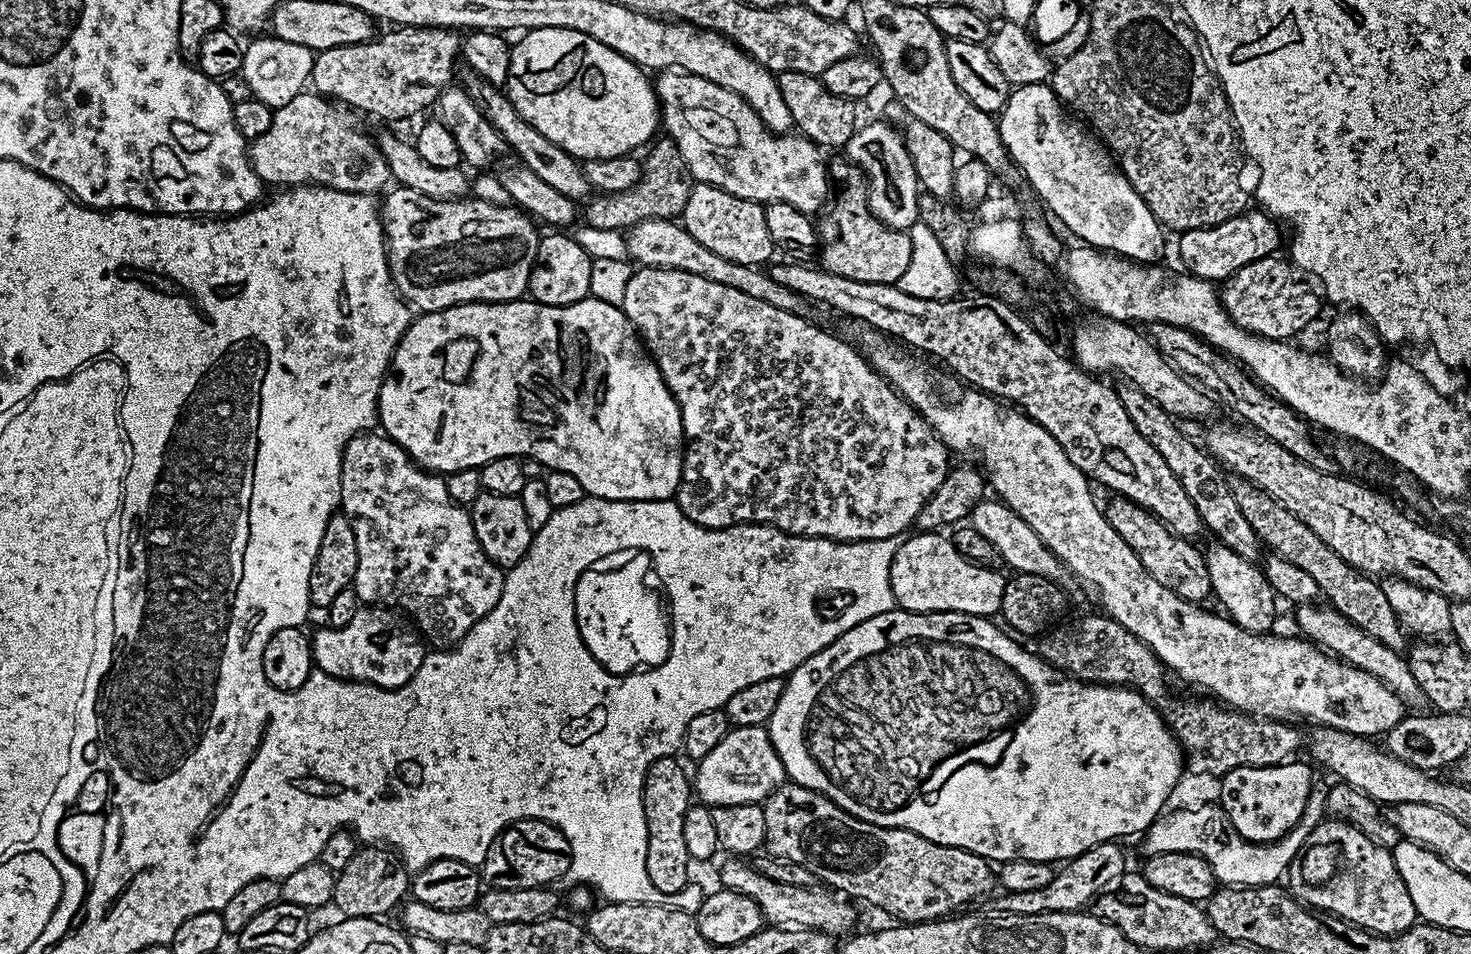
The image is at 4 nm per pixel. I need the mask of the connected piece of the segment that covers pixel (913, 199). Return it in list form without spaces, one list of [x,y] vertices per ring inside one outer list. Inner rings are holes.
[[[887,122],[857,127],[846,145],[846,156],[868,179],[866,203],[871,212],[888,228],[908,230],[917,222],[918,196],[922,189],[914,162],[904,145],[904,138]]]

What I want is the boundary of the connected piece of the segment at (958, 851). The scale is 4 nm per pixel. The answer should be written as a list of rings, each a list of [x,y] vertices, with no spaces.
[[[785,782],[763,801],[762,807],[766,814],[764,848],[767,855],[775,856],[778,860],[789,860],[798,866],[806,866],[806,870],[810,870],[810,874],[814,874],[821,885],[853,901],[865,900],[866,903],[897,916],[897,921],[921,924],[923,920],[951,917],[967,909],[964,908],[967,904],[986,895],[992,887],[997,887],[998,880],[994,875],[993,865],[984,857],[964,848],[930,842],[905,828],[871,824],[842,810],[830,798],[806,786]]]

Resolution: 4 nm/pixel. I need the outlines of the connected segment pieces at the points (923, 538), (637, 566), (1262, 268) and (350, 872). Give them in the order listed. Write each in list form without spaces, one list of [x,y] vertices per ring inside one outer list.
[[[916,532],[905,537],[890,566],[890,586],[895,605],[906,612],[958,612],[993,617],[1000,611],[1007,577],[970,562],[945,533]]]
[[[631,544],[612,549],[596,560],[588,560],[588,564],[580,568],[580,588],[576,588],[576,592],[580,592],[584,626],[592,628],[592,636],[582,636],[588,656],[592,656],[609,676],[617,676],[619,680],[648,677],[654,667],[652,647],[655,644],[671,646],[676,641],[676,608],[672,608],[672,592],[668,592],[668,584],[664,584],[664,576],[660,576],[656,552],[652,552],[652,548],[640,548],[640,544]]]
[[[1275,255],[1250,262],[1250,266],[1242,266],[1242,270],[1223,281],[1222,307],[1231,320],[1247,332],[1264,336],[1267,340],[1288,342],[1315,322],[1322,296],[1317,289],[1315,292],[1311,288],[1313,285],[1301,275],[1291,259],[1280,259],[1279,255]]]
[[[364,846],[335,877],[332,904],[344,918],[384,918],[396,903],[399,905],[409,895],[409,892],[410,872],[399,855],[387,846]]]

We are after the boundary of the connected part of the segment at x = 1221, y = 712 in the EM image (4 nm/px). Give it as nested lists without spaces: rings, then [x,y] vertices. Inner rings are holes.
[[[1097,614],[1097,616],[1080,616],[1069,624],[1060,622],[1054,628],[1039,637],[1040,659],[1051,664],[1058,672],[1066,672],[1076,680],[1082,680],[1085,684],[1111,684],[1113,686],[1127,686],[1135,688],[1156,707],[1160,717],[1168,723],[1169,730],[1176,735],[1180,747],[1186,757],[1186,764],[1193,773],[1209,772],[1212,775],[1223,777],[1224,773],[1235,768],[1269,768],[1275,764],[1283,764],[1300,748],[1300,732],[1288,722],[1278,720],[1265,720],[1249,716],[1246,712],[1238,712],[1228,705],[1217,702],[1212,698],[1200,698],[1204,700],[1191,700],[1188,696],[1175,696],[1168,689],[1169,677],[1163,662],[1156,657],[1154,650],[1146,646],[1126,626],[1114,622],[1109,616]]]

